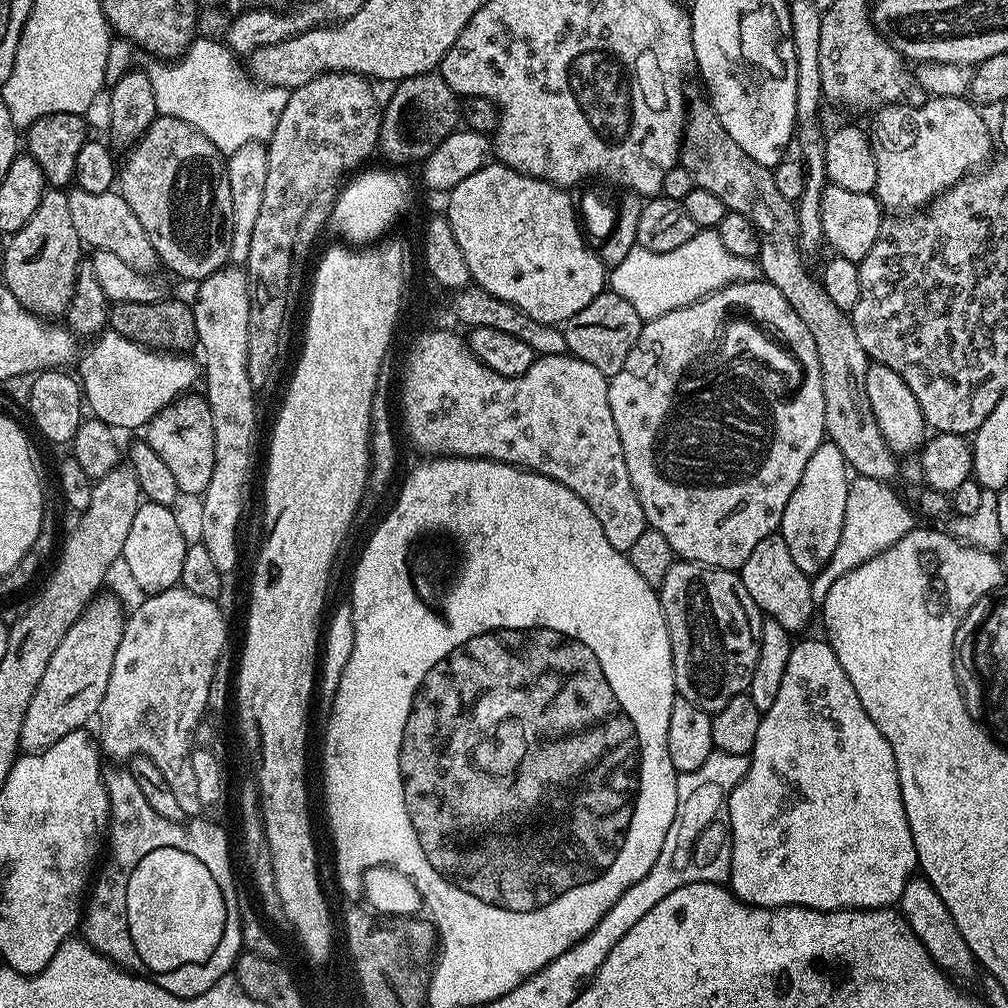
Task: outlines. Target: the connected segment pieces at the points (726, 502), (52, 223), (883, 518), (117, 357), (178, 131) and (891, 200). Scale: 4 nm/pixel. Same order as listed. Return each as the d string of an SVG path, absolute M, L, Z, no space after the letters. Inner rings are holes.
M763 278L741 280L738 284L728 284L724 288L720 288L717 292L712 292L710 295L704 296L692 304L682 306L678 310L670 310L658 318L647 321L644 329L640 331L640 337L634 346L634 350L630 350L630 358L626 358L626 366L622 366L622 370L618 370L618 374L610 377L608 381L608 397L610 398L610 414L614 414L614 426L618 426L618 438L622 442L622 454L626 458L626 470L630 474L630 482L638 494L638 502L644 511L647 527L658 530L658 534L664 535L666 542L670 542L673 553L679 559L692 560L695 564L705 564L711 568L739 570L746 562L746 558L750 558L750 553L754 550L754 546L758 546L758 542L762 542L762 538L773 535L779 529L782 522L782 514L786 510L786 502L790 502L790 494L794 494L798 482L802 482L802 474L806 470L808 463L812 460L813 454L818 450L818 446L825 443L826 440L824 431L826 402L823 398L822 370L819 366L818 350L815 349L815 340L811 336L806 322L796 313L794 306L786 300L782 294L782 290L778 290L778 286L774 286Z
M45 187L38 210L30 214L30 222L26 222L22 230L11 233L7 240L3 287L8 288L10 294L14 294L14 298L22 301L26 308L38 314L63 313L72 299L76 269L82 260L82 245L78 230L74 230L67 191L64 188Z
M857 477L851 481L846 498L842 538L838 538L838 546L828 560L827 566L810 580L813 601L823 601L824 595L838 577L862 567L868 560L873 560L875 556L894 546L894 542L898 542L912 531L914 527L912 512L892 488L887 483L875 481L874 478Z
M104 330L95 337L92 344L92 365L88 373L82 376L82 395L87 407L94 411L95 419L102 421L109 429L140 428L143 429L164 408L171 407L181 399L192 387L199 385L202 380L202 368L196 364L188 354L177 354L172 350L153 350L143 344L134 342L122 334L111 330Z
M157 115L156 121L149 125L131 145L129 154L118 168L118 191L126 198L126 206L134 210L146 238L150 238L155 259L160 259L176 276L199 282L213 276L225 267L228 259L229 237L226 225L230 220L230 182L222 154L194 126L173 116Z
M932 96L926 104L911 108L908 102L897 102L885 105L875 115L876 129L870 132L874 162L878 166L875 197L880 201L881 209L887 204L892 208L900 208L900 200L904 204L916 204L916 200L934 198L938 190L953 188L969 174L975 173L988 160L994 148L994 132L988 129L984 116L964 96Z

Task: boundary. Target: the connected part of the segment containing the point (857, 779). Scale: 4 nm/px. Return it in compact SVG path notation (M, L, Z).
M797 639L793 643L790 662L786 662L786 674L782 674L778 698L774 698L774 706L770 706L770 710L763 712L760 717L758 738L754 738L746 774L728 796L728 817L732 827L732 865L727 883L736 900L758 908L813 908L819 912L888 910L899 905L900 896L906 890L908 881L913 879L918 865L910 822L906 818L906 806L902 802L894 750L870 714L866 714L862 698L858 698L858 690L854 690L854 682L850 682L846 670L842 670L842 662L838 662L838 654L834 654L827 639Z

